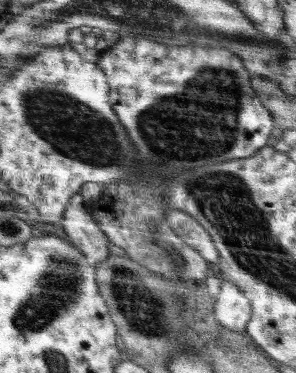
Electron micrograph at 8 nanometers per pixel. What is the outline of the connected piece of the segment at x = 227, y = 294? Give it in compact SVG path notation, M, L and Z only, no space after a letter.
M223 281L221 291L213 301L212 314L226 329L245 333L252 315L250 300L239 286Z

